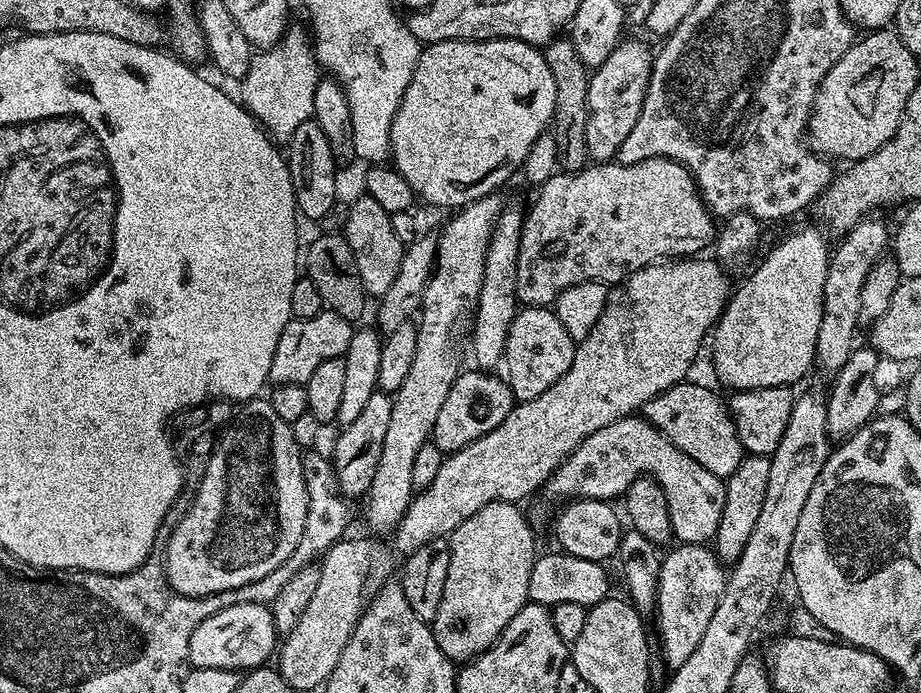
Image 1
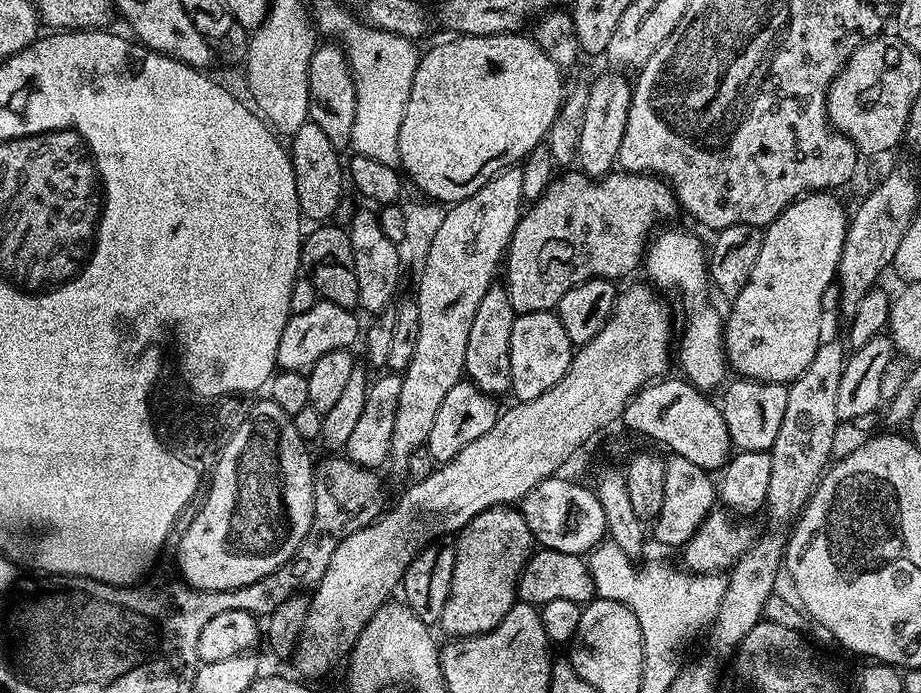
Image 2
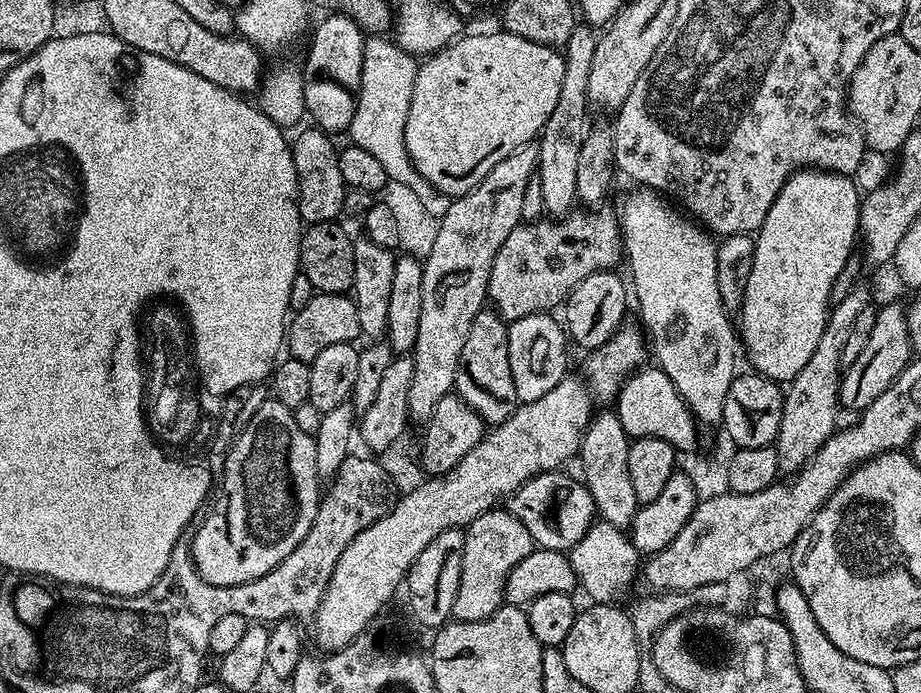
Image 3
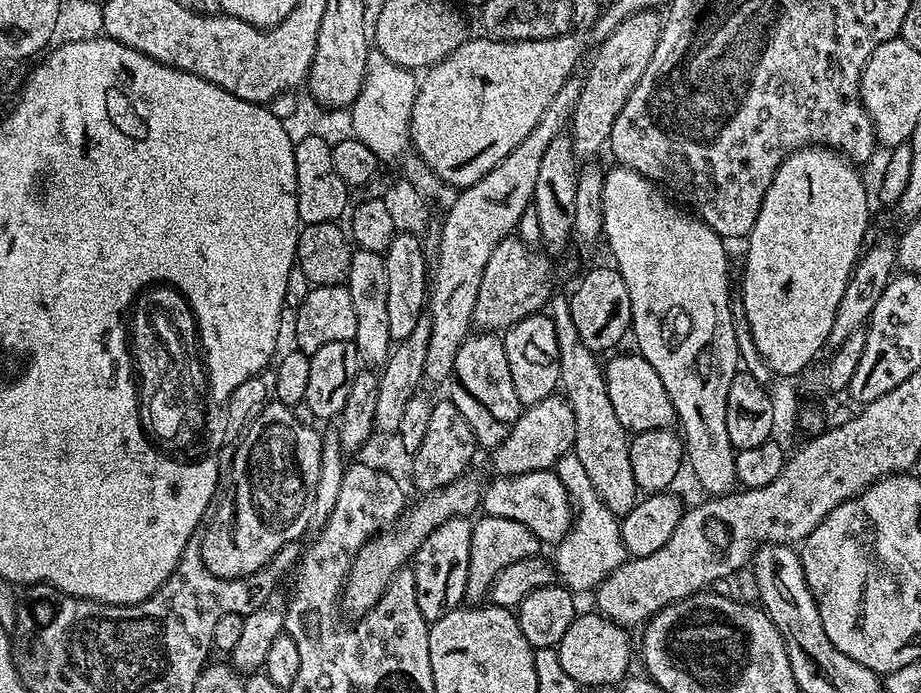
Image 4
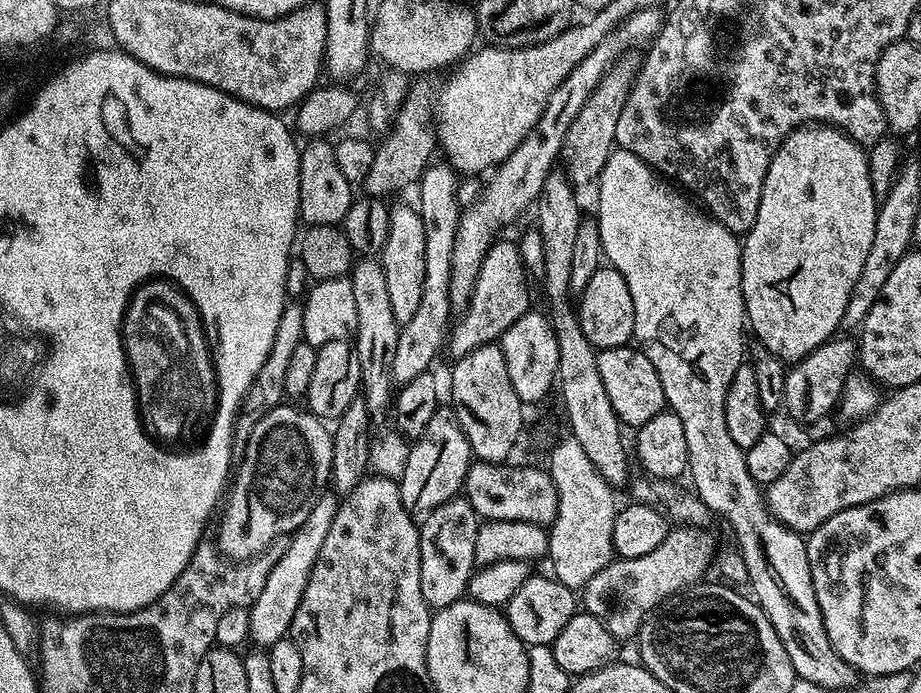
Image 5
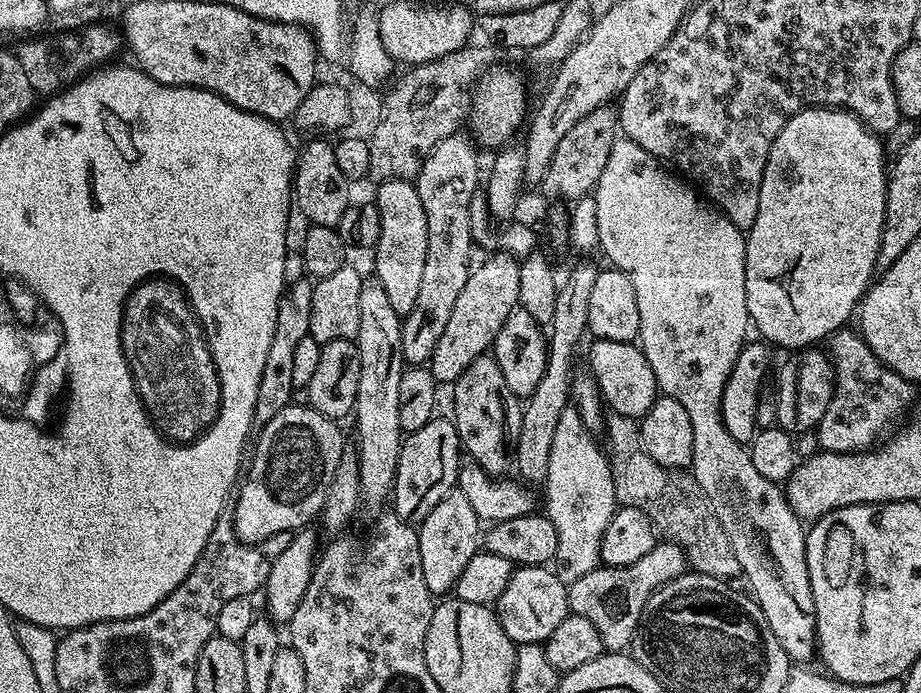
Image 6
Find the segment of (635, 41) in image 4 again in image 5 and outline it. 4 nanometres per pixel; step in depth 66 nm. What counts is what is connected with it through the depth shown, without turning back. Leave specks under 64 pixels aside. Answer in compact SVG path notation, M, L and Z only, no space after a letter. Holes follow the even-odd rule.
M625 54L613 63L607 74L600 79L594 94L578 110L578 118L570 122L570 130L566 130L566 138L562 142L560 160L562 171L573 185L588 184L599 181L600 171L606 166L608 156L616 144L618 118L622 118L622 106L626 106L626 98L630 94L632 84L636 81L638 60L635 55Z

